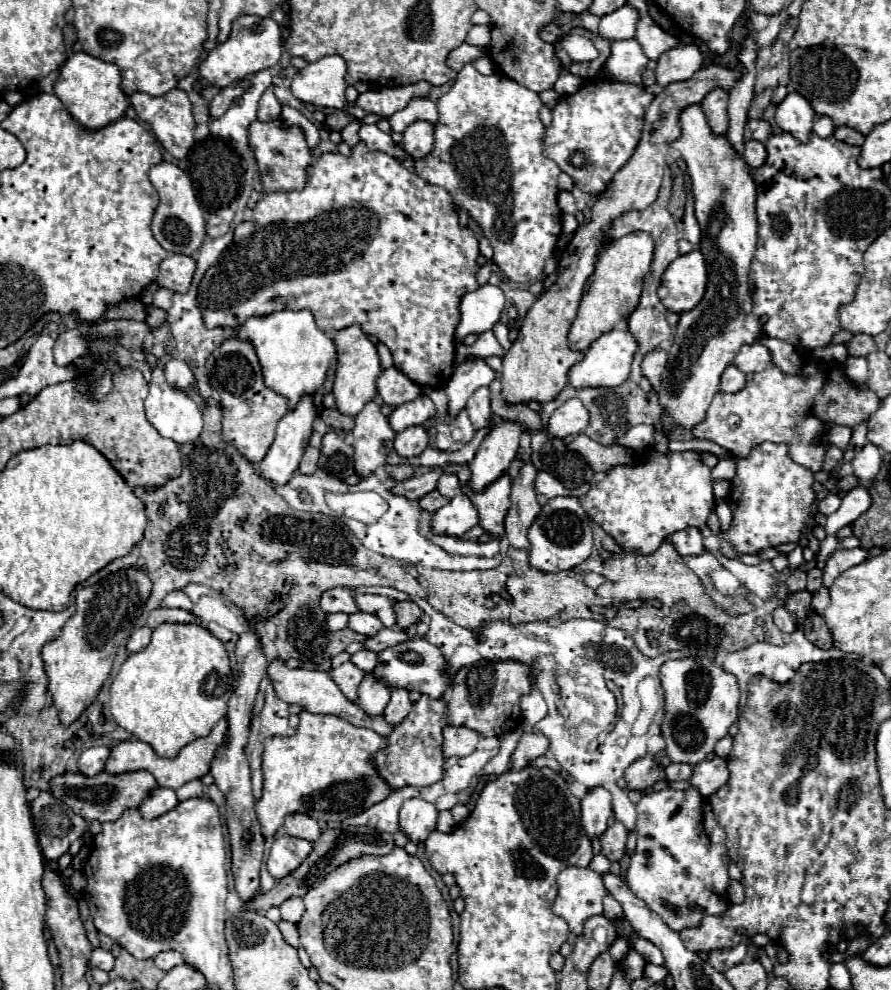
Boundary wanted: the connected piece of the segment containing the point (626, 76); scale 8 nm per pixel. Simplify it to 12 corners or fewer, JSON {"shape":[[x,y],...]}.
{"shape":[[617,40],[605,64],[613,80],[641,84],[647,68],[637,40]]}

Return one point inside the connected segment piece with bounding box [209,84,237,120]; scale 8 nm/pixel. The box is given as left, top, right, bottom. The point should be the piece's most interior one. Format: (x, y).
(220, 103)

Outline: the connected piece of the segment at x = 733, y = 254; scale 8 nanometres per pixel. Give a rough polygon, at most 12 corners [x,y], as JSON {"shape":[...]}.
{"shape":[[701,106],[687,162],[709,282],[683,312],[659,404],[691,430],[753,314],[755,182]]}

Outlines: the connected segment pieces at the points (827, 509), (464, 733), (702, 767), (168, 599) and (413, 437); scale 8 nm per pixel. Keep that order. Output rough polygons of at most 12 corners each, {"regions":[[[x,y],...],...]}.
{"regions":[[[827,494],[819,502],[817,510],[831,516],[839,506],[837,494]],[[445,726],[445,758],[469,756],[483,736]],[[725,758],[695,766],[691,784],[711,796],[729,780]],[[183,592],[167,594],[165,608],[191,610],[193,602]],[[423,426],[397,432],[395,450],[411,458],[427,448]]]}

